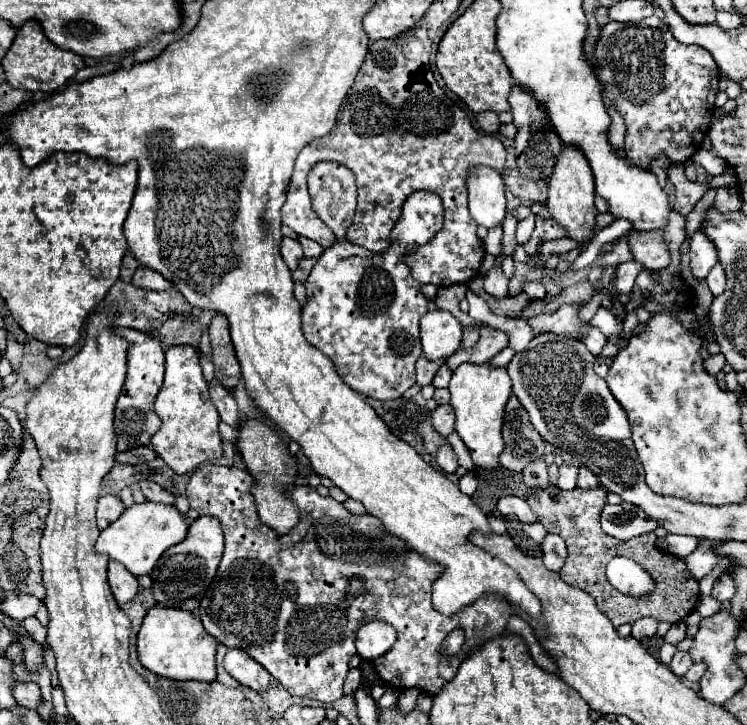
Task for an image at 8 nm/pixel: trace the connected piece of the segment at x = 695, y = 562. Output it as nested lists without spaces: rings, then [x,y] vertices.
[[[702,540],[702,546],[696,548],[690,556],[684,558],[690,574],[692,574],[696,580],[700,580],[700,578],[704,578],[706,574],[710,574],[712,568],[716,566],[716,562],[720,562],[720,558],[722,558],[722,556],[716,556],[716,554],[712,552],[712,548],[710,548],[712,544],[720,544],[720,542]]]

